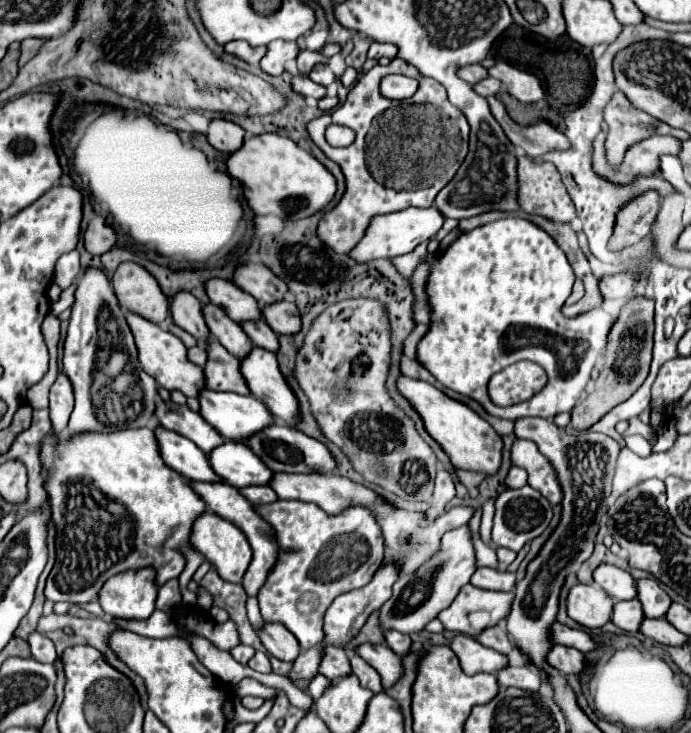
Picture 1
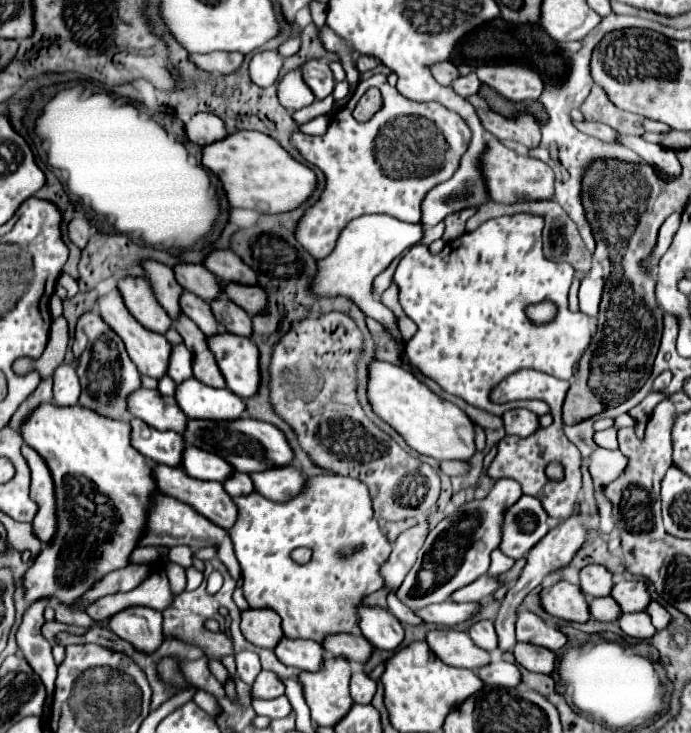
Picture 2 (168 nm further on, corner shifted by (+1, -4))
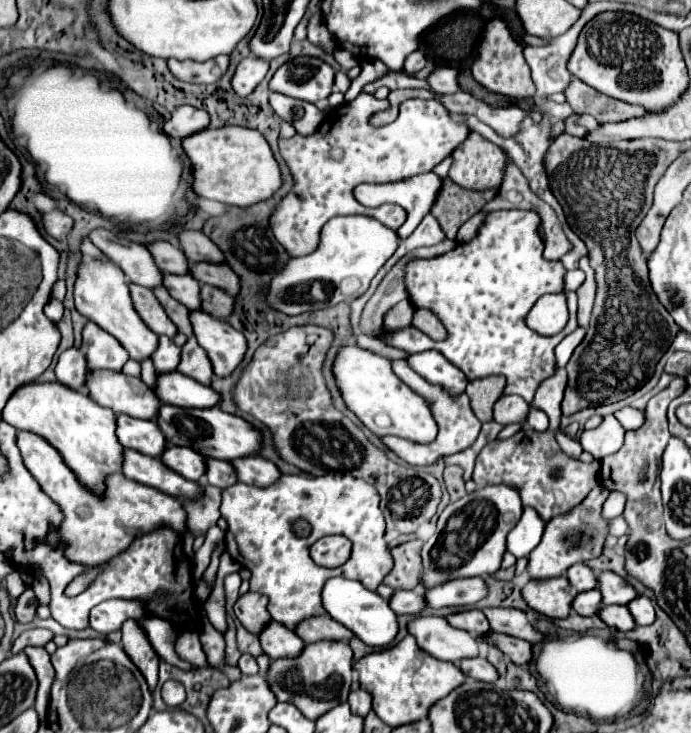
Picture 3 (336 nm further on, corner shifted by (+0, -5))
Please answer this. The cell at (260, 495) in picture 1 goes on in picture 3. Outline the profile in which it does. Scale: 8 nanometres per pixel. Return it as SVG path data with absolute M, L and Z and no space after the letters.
M205 458L205 476L207 482L217 486L217 488L229 488L231 484L237 484L235 472L229 462L225 460L215 460L215 458Z

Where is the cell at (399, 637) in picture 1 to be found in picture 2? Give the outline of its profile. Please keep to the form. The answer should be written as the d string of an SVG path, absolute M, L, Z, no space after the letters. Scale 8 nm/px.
M358 605L358 627L362 635L378 649L394 651L404 641L400 621L386 609Z

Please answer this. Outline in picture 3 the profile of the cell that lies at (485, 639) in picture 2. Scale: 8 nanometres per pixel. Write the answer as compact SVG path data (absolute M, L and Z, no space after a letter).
M465 610L465 612L455 612L447 616L447 622L455 628L463 628L473 636L479 636L479 632L487 632L489 624L487 618L483 616L481 610Z

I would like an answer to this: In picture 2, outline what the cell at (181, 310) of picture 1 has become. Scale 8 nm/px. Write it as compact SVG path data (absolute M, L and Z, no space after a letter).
M146 261L146 263L142 263L142 267L148 273L148 281L152 283L152 287L156 291L160 305L166 309L170 319L176 321L182 315L180 297L184 293L184 287L176 281L174 271L170 267L166 267L162 263L154 263L154 261Z

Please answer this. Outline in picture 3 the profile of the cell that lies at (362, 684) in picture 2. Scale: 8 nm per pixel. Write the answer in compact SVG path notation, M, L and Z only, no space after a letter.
M355 690L349 694L349 706L351 706L351 712L357 714L357 716L367 716L369 710L371 710L371 694L365 692L365 690Z

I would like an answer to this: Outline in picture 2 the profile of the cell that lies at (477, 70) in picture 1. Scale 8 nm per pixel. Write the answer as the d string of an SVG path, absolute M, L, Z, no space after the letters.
M444 61L444 63L436 63L436 65L432 67L432 75L434 75L434 79L436 79L438 83L450 85L454 79L460 77L460 71L458 71L458 67L456 67L454 63Z

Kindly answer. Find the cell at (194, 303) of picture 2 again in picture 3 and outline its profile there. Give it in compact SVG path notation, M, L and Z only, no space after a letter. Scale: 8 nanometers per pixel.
M163 274L167 292L187 308L199 308L199 282L191 274Z

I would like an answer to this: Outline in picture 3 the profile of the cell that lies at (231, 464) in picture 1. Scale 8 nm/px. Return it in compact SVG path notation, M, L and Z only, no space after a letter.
M165 446L163 454L161 454L161 462L175 470L179 476L187 478L187 480L199 480L205 472L203 466L203 456L199 456L199 452L191 452L191 448L175 448L175 446Z

